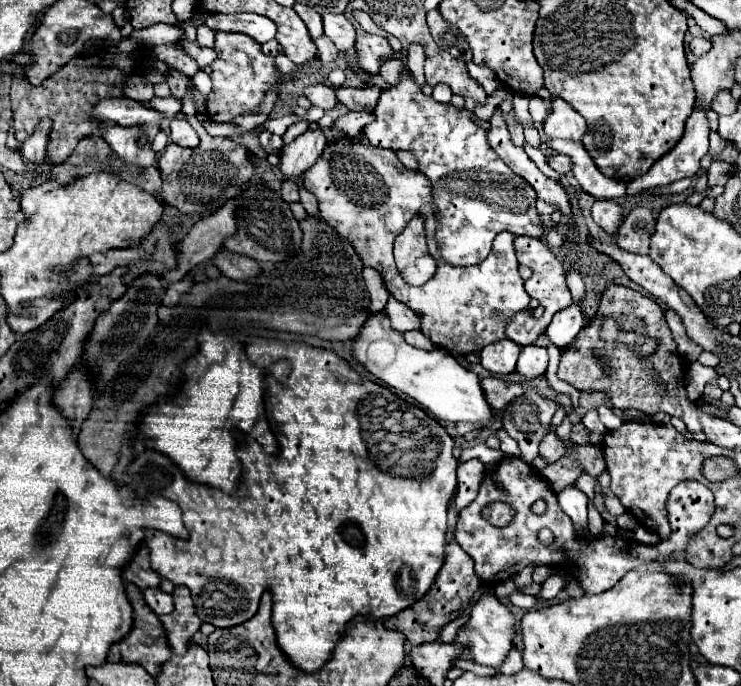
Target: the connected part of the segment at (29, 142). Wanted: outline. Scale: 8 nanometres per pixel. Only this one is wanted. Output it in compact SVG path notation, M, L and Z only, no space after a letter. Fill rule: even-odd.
M43 119L41 123L37 123L37 129L33 131L33 135L21 143L21 155L25 155L35 165L43 165L43 159L47 153L49 133L51 133L49 119Z

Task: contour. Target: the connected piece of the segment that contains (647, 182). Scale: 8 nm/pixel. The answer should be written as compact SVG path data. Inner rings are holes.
M693 111L691 117L685 123L683 139L665 157L661 157L645 175L633 179L627 185L627 195L633 197L633 195L637 195L641 191L647 191L647 189L653 189L653 187L661 187L661 185L669 185L669 183L679 181L683 177L695 177L695 173L701 169L699 161L701 161L703 155L707 155L707 149L709 149L709 121L707 121L707 113L705 111Z

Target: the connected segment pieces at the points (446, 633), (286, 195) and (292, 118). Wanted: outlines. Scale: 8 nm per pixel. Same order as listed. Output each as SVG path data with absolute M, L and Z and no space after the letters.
M463 615L463 617L459 617L459 619L455 619L455 621L451 621L451 623L447 623L445 627L443 627L443 631L441 631L441 641L453 641L455 639L455 635L457 635L457 629L459 627L463 627L463 623L467 623L467 615Z
M283 181L281 183L281 197L287 201L287 203L293 203L293 201L299 201L299 193L297 193L297 183L295 181Z
M297 114L284 115L283 117L275 119L267 119L265 123L255 128L253 132L255 134L260 134L265 129L267 131L270 131L271 133L282 136L290 125L302 119L303 117Z

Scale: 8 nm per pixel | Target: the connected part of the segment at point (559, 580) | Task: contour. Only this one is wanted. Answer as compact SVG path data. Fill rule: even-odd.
M555 574L546 579L541 586L541 591L536 595L543 602L553 599L566 585L565 577Z

